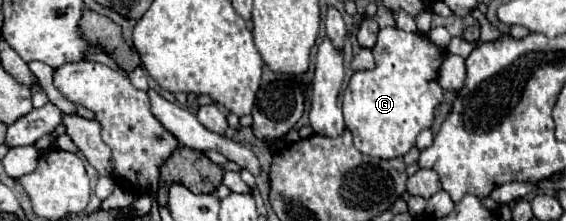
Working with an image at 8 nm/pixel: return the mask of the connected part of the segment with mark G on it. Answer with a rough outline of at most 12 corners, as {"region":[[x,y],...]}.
{"region":[[380,28],[344,90],[360,152],[412,150],[446,100],[446,52]]}

